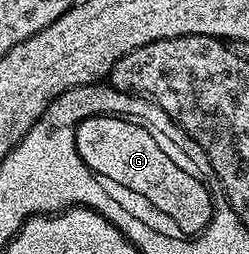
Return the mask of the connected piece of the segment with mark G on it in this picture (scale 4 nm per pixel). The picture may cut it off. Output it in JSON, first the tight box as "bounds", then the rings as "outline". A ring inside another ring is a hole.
{"bounds":[74,116,216,238],"outline":[[[89,116],[87,120],[78,123],[74,130],[74,141],[80,158],[89,168],[98,168],[98,172],[106,172],[106,176],[114,176],[114,180],[122,180],[122,184],[130,184],[130,188],[138,188],[138,192],[150,196],[150,200],[154,200],[158,208],[170,212],[170,216],[174,216],[174,220],[178,220],[178,224],[186,228],[187,238],[197,236],[208,226],[216,207],[215,201],[210,201],[211,189],[202,184],[200,178],[188,174],[188,170],[184,170],[182,159],[172,158],[167,154],[160,142],[156,142],[156,138],[152,138],[152,134],[144,130],[144,126],[133,120],[124,120],[121,116]]]}

